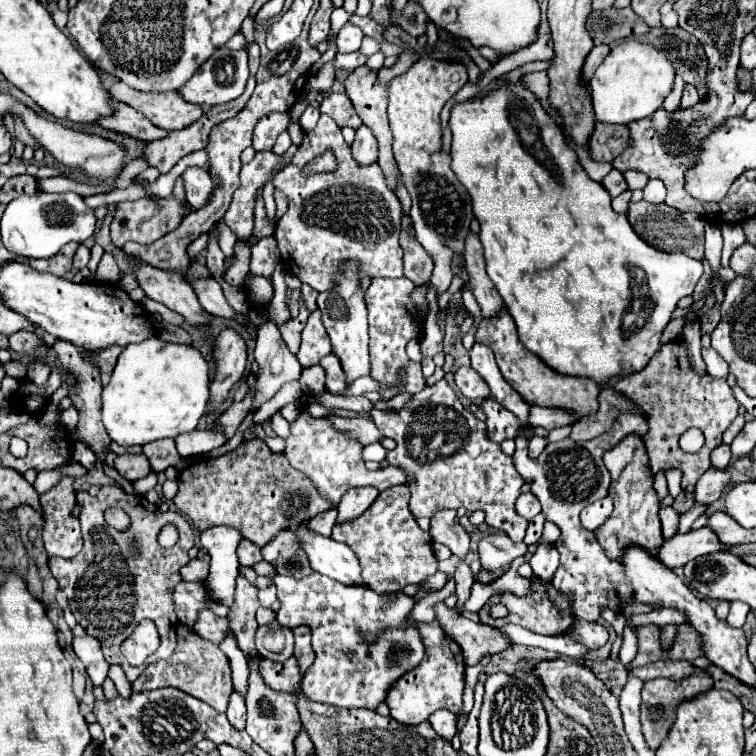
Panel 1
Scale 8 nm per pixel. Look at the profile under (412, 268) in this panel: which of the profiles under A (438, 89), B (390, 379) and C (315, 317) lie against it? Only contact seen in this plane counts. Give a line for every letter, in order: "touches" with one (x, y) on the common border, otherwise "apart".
A: touches (430, 257)
B: touches (410, 280)
C: apart

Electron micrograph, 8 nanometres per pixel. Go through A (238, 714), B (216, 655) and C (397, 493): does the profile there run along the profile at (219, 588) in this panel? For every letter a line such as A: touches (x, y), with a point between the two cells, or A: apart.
A: apart
B: apart
C: apart

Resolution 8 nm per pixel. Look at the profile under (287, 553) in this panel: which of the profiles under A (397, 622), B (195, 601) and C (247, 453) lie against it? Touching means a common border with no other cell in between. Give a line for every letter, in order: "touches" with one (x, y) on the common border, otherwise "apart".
A: touches (294, 575)
B: apart
C: touches (274, 536)

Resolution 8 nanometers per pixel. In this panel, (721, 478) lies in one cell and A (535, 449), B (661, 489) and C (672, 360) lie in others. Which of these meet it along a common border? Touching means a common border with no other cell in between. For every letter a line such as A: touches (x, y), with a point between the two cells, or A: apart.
A: apart
B: apart
C: touches (699, 478)

